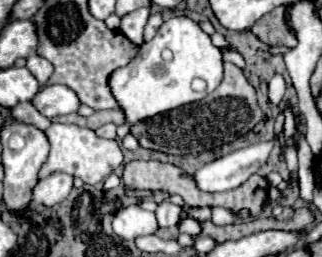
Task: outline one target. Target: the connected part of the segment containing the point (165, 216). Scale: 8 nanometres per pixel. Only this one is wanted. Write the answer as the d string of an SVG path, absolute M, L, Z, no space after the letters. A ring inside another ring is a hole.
M159 203L155 215L157 215L157 223L159 223L159 229L167 229L167 227L175 227L177 221L179 221L179 213L181 209L173 203Z

